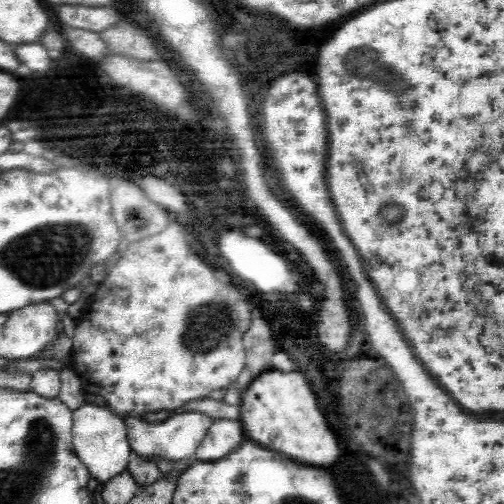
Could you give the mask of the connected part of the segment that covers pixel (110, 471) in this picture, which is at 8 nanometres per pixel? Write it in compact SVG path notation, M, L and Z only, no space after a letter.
M85 403L73 411L72 444L76 457L86 466L90 477L101 485L127 470L132 450L126 423L105 407Z

